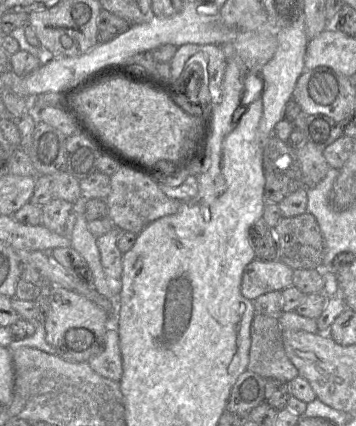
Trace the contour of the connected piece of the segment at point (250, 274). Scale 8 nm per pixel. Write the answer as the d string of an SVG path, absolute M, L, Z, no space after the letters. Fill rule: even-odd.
M254 259L244 269L241 293L248 300L254 301L265 293L283 291L293 285L293 271L280 260Z

